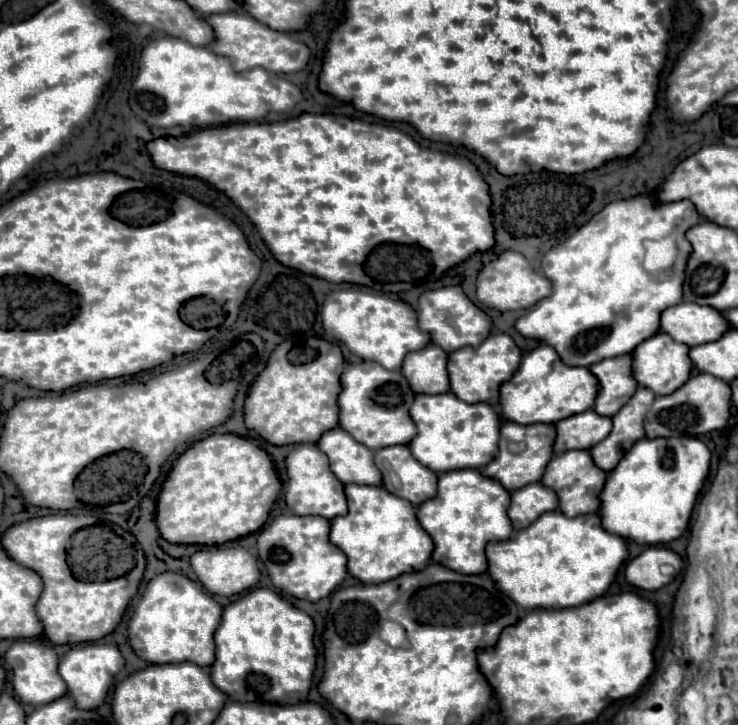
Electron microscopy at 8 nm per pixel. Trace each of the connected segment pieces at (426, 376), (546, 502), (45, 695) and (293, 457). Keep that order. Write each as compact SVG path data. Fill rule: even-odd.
M428 344L406 356L402 374L406 374L410 388L416 394L444 394L450 390L446 362L448 354L440 346Z
M536 482L512 492L512 502L508 508L508 516L514 524L514 530L524 530L532 522L536 522L544 512L558 508L558 496L552 488Z
M18 640L6 652L6 662L12 668L12 684L22 702L42 706L66 694L66 682L62 682L62 676L58 674L58 654L52 646L38 644L32 640Z
M300 444L286 458L288 470L288 486L286 486L286 504L298 516L322 516L322 518L336 518L348 512L344 484L334 476L330 470L326 454L316 444Z

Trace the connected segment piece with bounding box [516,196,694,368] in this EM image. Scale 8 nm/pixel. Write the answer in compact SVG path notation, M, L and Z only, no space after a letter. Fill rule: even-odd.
M634 196L628 200L610 202L604 206L590 222L578 228L566 242L554 246L554 250L546 252L542 258L542 274L552 280L554 292L552 296L540 300L534 310L522 316L516 322L516 330L524 338L542 340L556 348L564 364L568 366L592 366L604 358L614 358L622 354L630 354L640 342L654 336L660 330L660 314L668 306L676 306L682 302L682 284L684 284L684 268L686 262L664 270L664 280L658 274L644 270L644 240L660 238L672 234L678 228L684 214L694 208L690 200L680 202L654 202L652 196Z

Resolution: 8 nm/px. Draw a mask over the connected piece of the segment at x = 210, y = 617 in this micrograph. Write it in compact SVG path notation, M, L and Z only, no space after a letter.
M162 572L146 584L128 624L128 638L134 652L150 664L194 662L198 666L212 666L216 648L214 630L220 616L222 606L202 586L182 574Z

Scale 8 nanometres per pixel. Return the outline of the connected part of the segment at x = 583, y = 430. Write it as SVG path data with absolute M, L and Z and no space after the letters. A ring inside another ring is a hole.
M586 410L574 416L568 416L556 424L556 454L566 450L590 450L612 430L612 418L594 414Z

